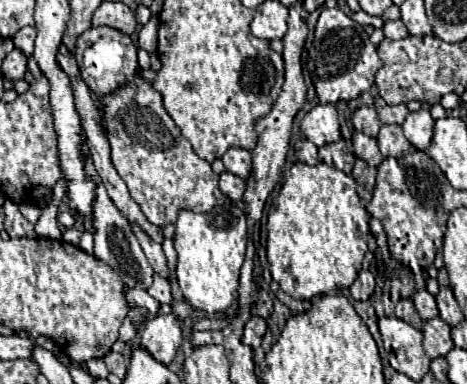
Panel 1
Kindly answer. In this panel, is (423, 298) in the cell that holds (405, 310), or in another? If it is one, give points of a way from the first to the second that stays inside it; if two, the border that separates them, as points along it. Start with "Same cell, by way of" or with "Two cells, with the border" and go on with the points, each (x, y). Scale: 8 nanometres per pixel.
Two cells, with the border (412, 299), (415, 309), (417, 310), (417, 313), (421, 316), (421, 319), (424, 322)

